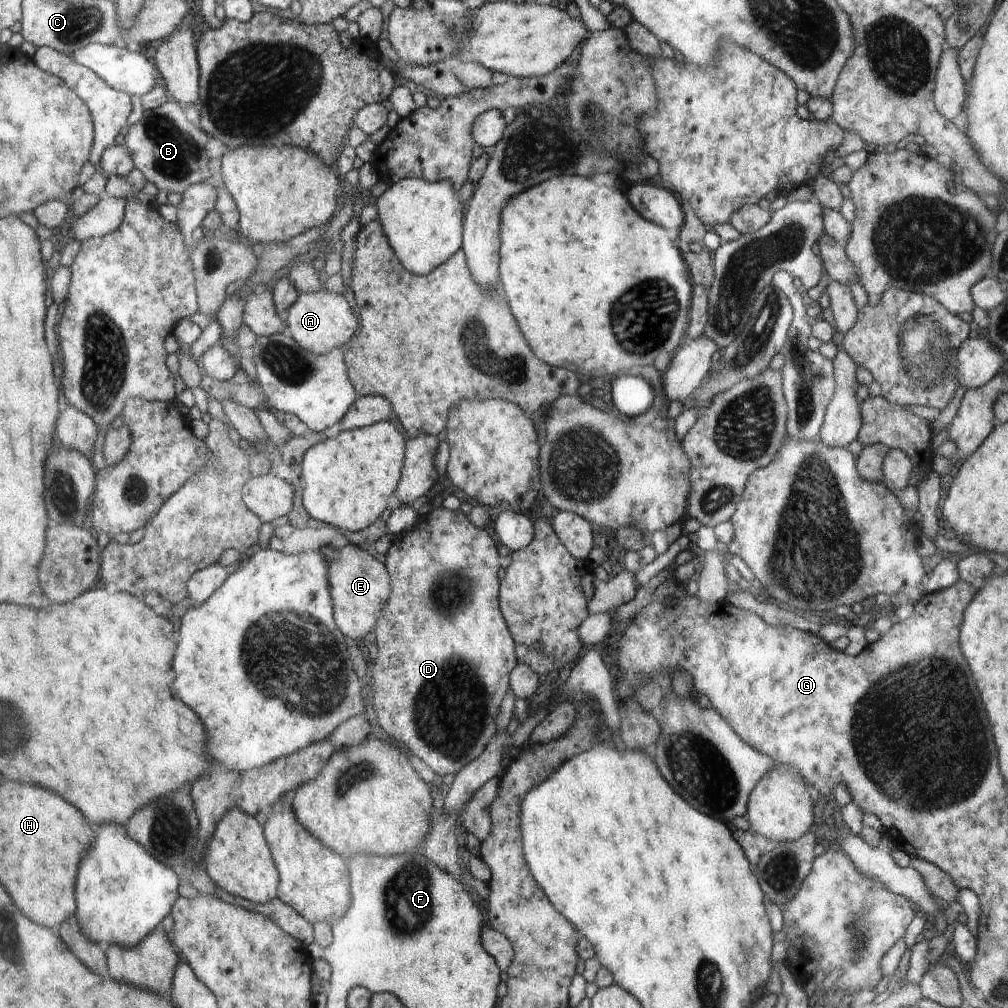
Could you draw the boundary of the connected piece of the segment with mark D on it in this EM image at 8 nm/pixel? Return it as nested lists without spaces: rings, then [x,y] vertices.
[[[443,506],[428,513],[425,530],[428,532],[427,537],[422,537],[418,527],[414,527],[410,532],[395,538],[386,554],[387,571],[390,572],[393,592],[375,632],[378,658],[372,670],[372,677],[368,681],[368,695],[372,699],[378,722],[390,740],[396,740],[400,742],[400,745],[406,746],[415,758],[434,770],[436,777],[443,777],[446,774],[456,775],[458,771],[466,768],[466,765],[485,752],[485,747],[493,740],[496,734],[496,716],[500,710],[500,702],[508,692],[508,676],[517,666],[518,660],[517,656],[514,656],[515,640],[512,640],[509,625],[505,623],[505,618],[502,618],[502,612],[498,608],[498,586],[501,585],[498,584],[500,562],[498,562],[498,548],[492,536],[486,530],[472,526],[470,520],[462,512],[451,511]]]

